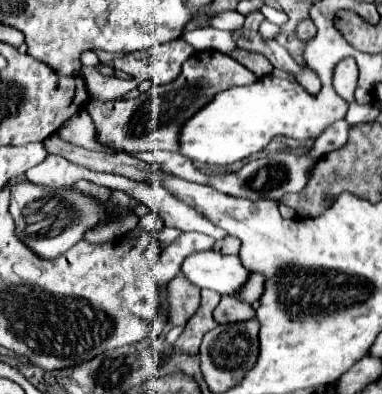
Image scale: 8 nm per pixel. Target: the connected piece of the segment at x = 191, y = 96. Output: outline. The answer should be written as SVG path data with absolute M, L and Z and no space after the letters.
M205 50L193 54L185 64L181 74L165 84L165 86L151 86L147 92L141 92L133 100L91 100L87 106L87 112L91 114L95 126L97 126L97 138L101 144L123 150L123 152L145 152L145 150L169 150L177 152L177 136L181 132L181 124L193 116L193 112L199 112L217 92L223 92L225 88L233 86L245 86L253 84L257 76L229 58L227 54Z

